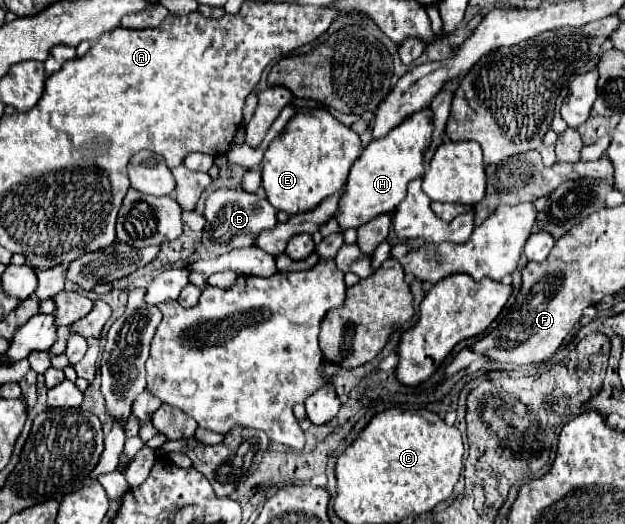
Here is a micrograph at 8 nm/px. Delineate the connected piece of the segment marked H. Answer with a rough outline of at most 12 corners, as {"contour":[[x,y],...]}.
{"contour":[[426,107],[352,165],[334,219],[356,229],[394,211],[424,175]]}

